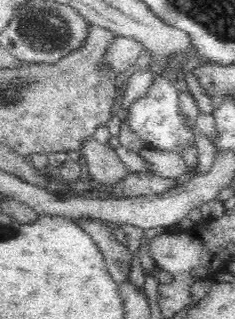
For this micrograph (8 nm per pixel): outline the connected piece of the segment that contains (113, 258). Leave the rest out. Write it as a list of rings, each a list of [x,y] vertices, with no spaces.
[[[75,220],[77,224],[92,236],[100,251],[104,254],[104,259],[113,279],[117,284],[124,283],[131,270],[133,252],[129,251],[125,244],[122,245],[115,239],[113,227],[106,225],[100,220]]]

